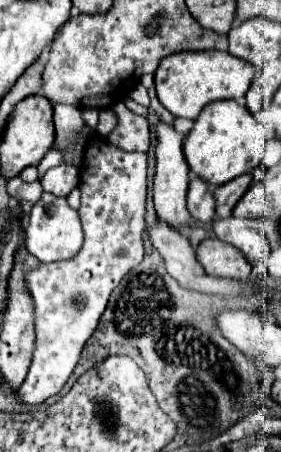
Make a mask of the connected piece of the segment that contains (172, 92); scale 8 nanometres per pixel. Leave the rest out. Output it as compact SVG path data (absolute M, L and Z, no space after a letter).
M208 49L208 51L188 51L188 53L170 53L160 61L154 73L154 85L160 103L174 117L196 119L208 101L216 99L236 99L242 101L250 81L254 79L256 67L250 61L230 55L228 51Z

